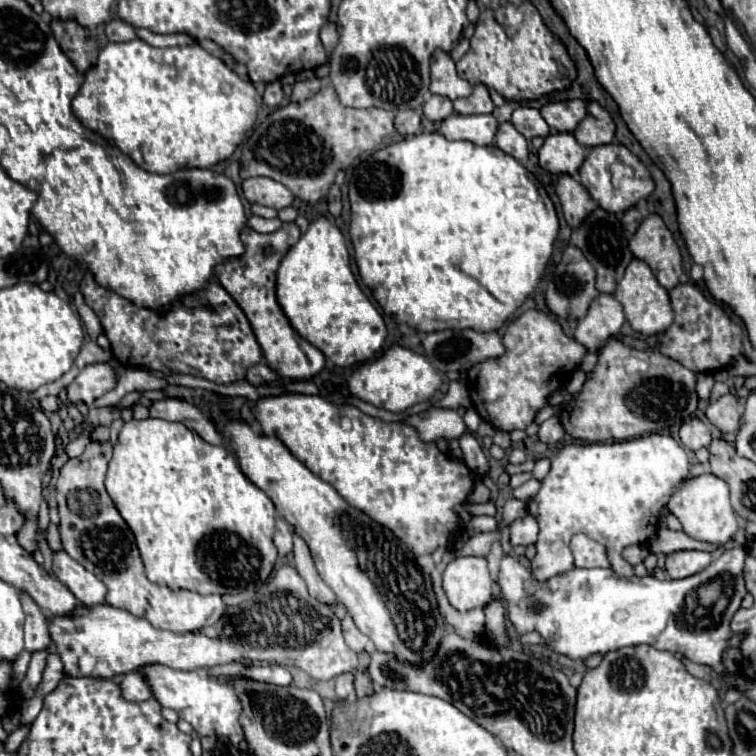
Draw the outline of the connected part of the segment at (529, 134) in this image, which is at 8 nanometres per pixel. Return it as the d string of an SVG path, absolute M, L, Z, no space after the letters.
M518 107L514 109L512 117L510 117L510 123L526 137L526 139L532 139L532 137L546 137L550 135L550 127L546 125L546 121L542 119L540 111L534 109L534 107Z

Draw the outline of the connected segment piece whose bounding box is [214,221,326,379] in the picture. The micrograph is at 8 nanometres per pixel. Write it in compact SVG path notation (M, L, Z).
M282 223L282 227L274 233L258 233L250 227L244 227L240 231L240 239L244 243L244 253L240 257L230 257L224 263L218 263L214 273L216 279L222 283L222 287L236 299L238 307L248 317L252 331L256 335L256 341L262 349L264 359L268 361L268 367L276 371L280 377L286 379L310 379L324 367L324 355L312 347L304 337L298 335L298 331L288 323L288 317L284 315L282 307L276 301L276 269L286 255L286 251L300 239L298 225Z

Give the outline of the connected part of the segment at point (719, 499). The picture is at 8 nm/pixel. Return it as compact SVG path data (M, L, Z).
M712 473L696 475L696 477L690 477L690 479L678 483L674 487L666 507L672 515L678 517L684 533L690 535L692 539L714 543L714 545L724 545L738 531L738 519L736 519L736 513L732 511L732 505L730 505L728 483L724 483L720 477L716 477Z

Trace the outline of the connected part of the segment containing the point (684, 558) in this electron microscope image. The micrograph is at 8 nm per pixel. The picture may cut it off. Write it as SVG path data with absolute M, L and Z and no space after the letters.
M674 551L666 557L666 571L672 579L682 579L702 571L712 561L712 555L706 551Z

